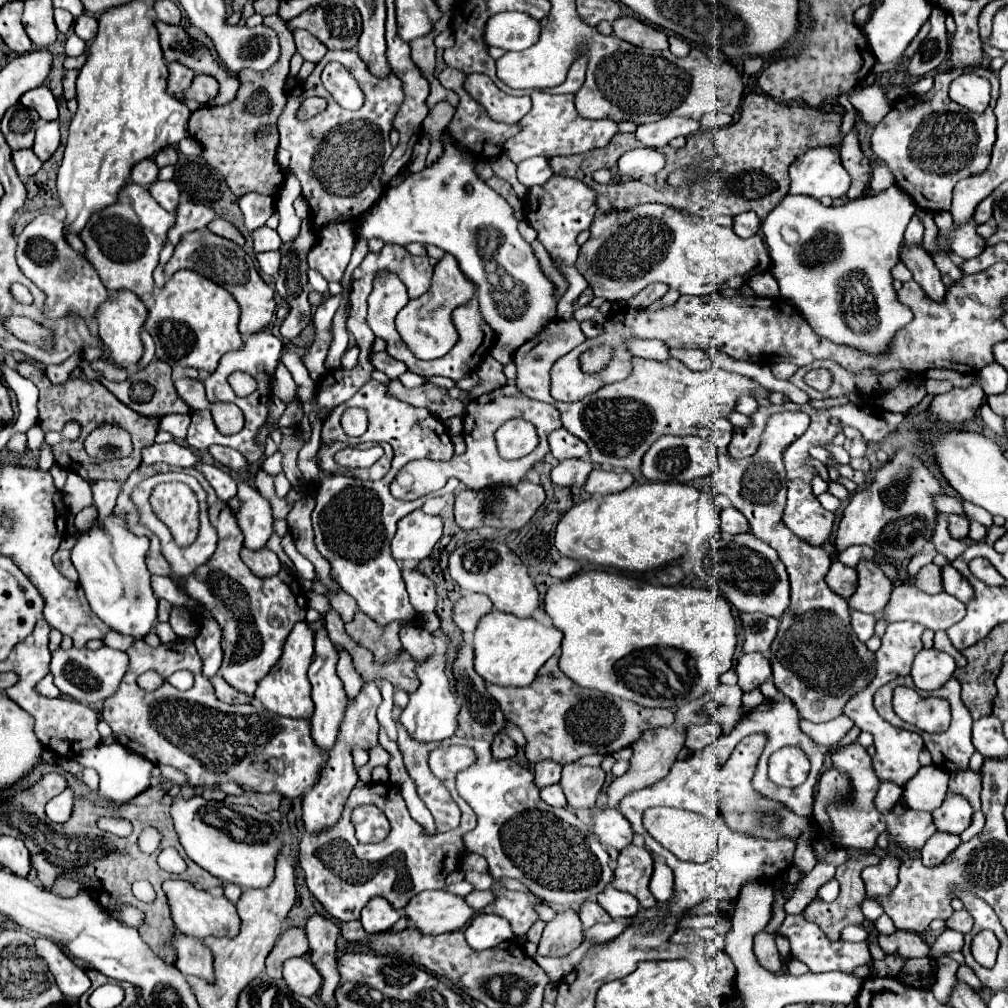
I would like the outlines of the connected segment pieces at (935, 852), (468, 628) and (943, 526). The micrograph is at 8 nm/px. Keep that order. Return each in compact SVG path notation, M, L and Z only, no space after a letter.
M940 830L934 832L926 840L926 844L922 846L922 850L920 850L922 852L922 862L926 866L938 866L938 864L942 864L944 858L946 858L946 854L954 852L960 842L962 840L960 840L958 834L944 834Z
M464 594L452 608L452 620L462 632L472 632L478 620L492 610L492 602L484 594Z
M938 513L936 528L934 529L931 541L937 551L949 559L949 562L960 556L970 544L974 544L972 538L966 538L964 540L953 539L948 531L948 522L941 513Z

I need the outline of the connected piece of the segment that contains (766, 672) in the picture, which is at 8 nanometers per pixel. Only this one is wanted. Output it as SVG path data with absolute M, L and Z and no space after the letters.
M752 652L752 654L742 654L738 658L736 674L738 674L738 686L744 692L750 692L772 676L772 668L770 668L770 662L766 656Z

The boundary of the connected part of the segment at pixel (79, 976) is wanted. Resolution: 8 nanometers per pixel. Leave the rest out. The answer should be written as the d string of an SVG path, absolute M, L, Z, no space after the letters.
M36 938L36 950L38 954L46 960L50 972L56 978L58 988L66 996L66 1000L74 1002L78 1000L88 988L90 988L90 978L84 968L76 966L60 948L56 942L46 940L46 938Z

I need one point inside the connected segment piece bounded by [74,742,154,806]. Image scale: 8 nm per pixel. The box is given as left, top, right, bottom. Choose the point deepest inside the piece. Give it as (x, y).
(123, 774)

